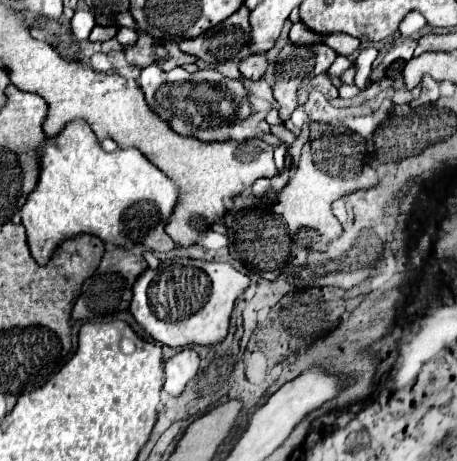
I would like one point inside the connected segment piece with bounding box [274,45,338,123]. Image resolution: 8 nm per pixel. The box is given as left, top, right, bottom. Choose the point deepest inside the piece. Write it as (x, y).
(296, 65)

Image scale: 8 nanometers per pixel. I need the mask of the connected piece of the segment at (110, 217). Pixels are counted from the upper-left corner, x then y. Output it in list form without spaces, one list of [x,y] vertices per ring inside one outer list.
[[[76,121],[64,127],[64,133],[46,139],[40,145],[38,153],[42,161],[40,179],[36,189],[20,209],[20,217],[26,229],[30,253],[40,265],[50,261],[54,249],[66,237],[76,237],[82,233],[92,233],[100,237],[104,243],[112,243],[118,247],[146,245],[152,251],[172,251],[176,247],[176,243],[166,235],[164,227],[178,203],[180,197],[178,187],[174,185],[172,179],[168,179],[162,171],[158,171],[140,151],[116,149],[114,153],[104,153],[92,129],[84,121]]]

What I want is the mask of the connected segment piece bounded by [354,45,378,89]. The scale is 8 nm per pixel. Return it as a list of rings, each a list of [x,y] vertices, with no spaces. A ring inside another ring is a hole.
[[[372,45],[360,51],[360,55],[358,55],[358,59],[356,59],[356,69],[358,69],[358,71],[356,71],[356,81],[354,81],[358,89],[366,89],[368,77],[370,77],[370,73],[372,73],[372,63],[374,63],[376,55],[378,55],[378,51],[376,51]]]

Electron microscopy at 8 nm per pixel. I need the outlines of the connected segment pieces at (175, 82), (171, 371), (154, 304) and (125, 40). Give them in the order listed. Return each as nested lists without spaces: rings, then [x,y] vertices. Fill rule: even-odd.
[[[152,63],[142,69],[138,85],[144,91],[148,107],[182,137],[194,137],[200,141],[228,141],[228,131],[238,121],[238,109],[244,105],[244,119],[252,115],[244,83],[214,69],[186,73],[178,67],[166,73],[156,63]]]
[[[184,349],[184,351],[176,353],[174,357],[170,357],[166,361],[164,389],[168,389],[170,395],[178,397],[184,391],[186,383],[198,373],[198,367],[200,367],[200,359],[194,349]]]
[[[172,259],[162,263],[158,269],[148,269],[140,279],[136,279],[134,297],[130,303],[130,313],[138,321],[138,325],[156,341],[174,349],[190,347],[190,345],[218,345],[228,335],[230,313],[234,309],[234,301],[246,291],[250,285],[248,275],[236,271],[230,263],[206,263],[196,259]]]
[[[120,27],[120,29],[118,29],[118,35],[116,35],[116,39],[118,39],[118,43],[120,43],[122,47],[126,47],[126,45],[132,45],[132,43],[136,43],[136,39],[138,39],[138,33],[136,33],[134,29]]]

